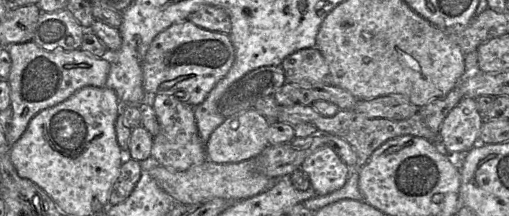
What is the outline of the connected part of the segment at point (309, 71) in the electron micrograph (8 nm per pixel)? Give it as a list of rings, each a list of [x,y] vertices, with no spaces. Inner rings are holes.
[[[304,48],[287,56],[281,64],[285,81],[301,87],[332,84],[329,67],[316,48]]]

